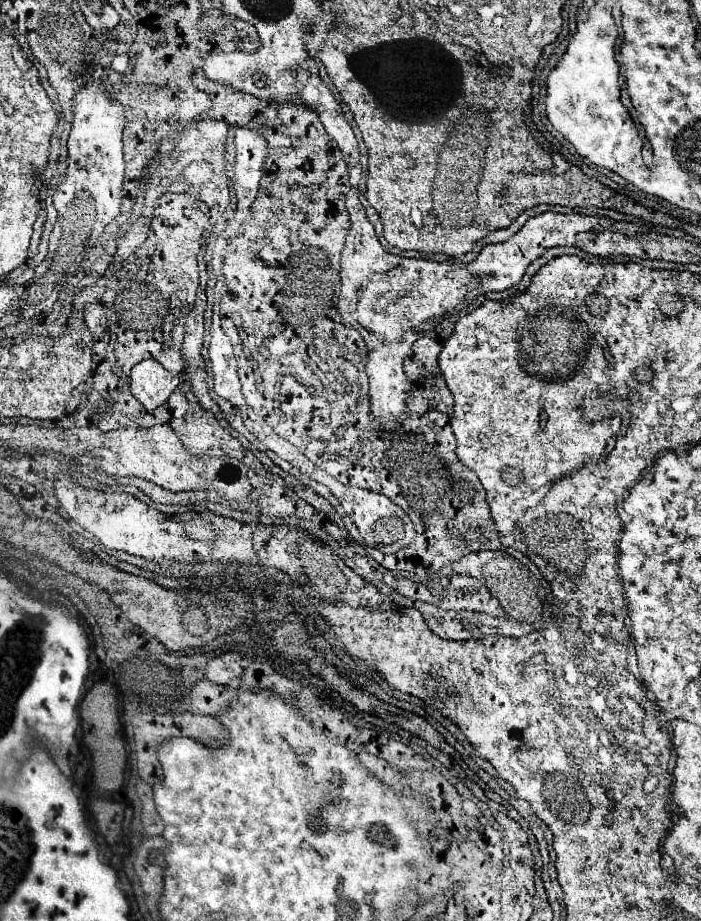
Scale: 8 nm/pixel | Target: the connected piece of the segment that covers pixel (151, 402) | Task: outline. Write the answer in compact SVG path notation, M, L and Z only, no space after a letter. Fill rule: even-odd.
M142 360L132 368L130 392L146 410L154 410L168 402L178 382L180 378L170 374L156 360Z

